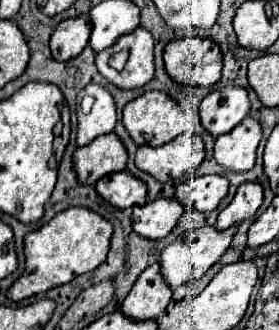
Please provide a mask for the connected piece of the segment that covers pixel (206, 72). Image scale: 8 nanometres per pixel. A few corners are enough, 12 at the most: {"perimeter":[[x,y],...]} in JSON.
{"perimeter":[[210,38],[166,46],[172,80],[212,88],[222,54]]}

